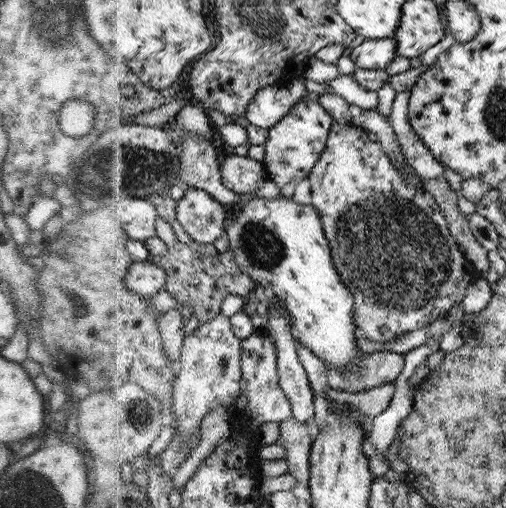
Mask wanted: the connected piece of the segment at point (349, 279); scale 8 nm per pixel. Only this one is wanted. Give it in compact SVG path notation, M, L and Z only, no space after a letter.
M335 123L327 145L310 178L313 206L323 217L340 276L357 297L356 325L360 335L372 342L388 344L448 314L456 302L462 301L466 288L480 274L450 233L446 217L435 199L408 185L382 152L380 143L368 138L368 131L357 125L347 127Z

